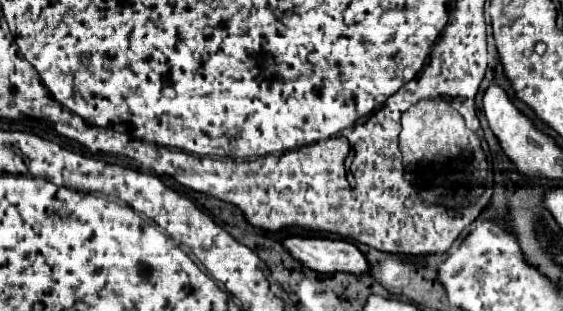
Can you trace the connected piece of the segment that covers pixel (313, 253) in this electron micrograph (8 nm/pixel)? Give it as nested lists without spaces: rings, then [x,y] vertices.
[[[288,236],[282,240],[282,246],[286,246],[286,252],[302,266],[320,274],[330,274],[338,270],[352,274],[368,272],[368,262],[364,254],[346,240]]]

